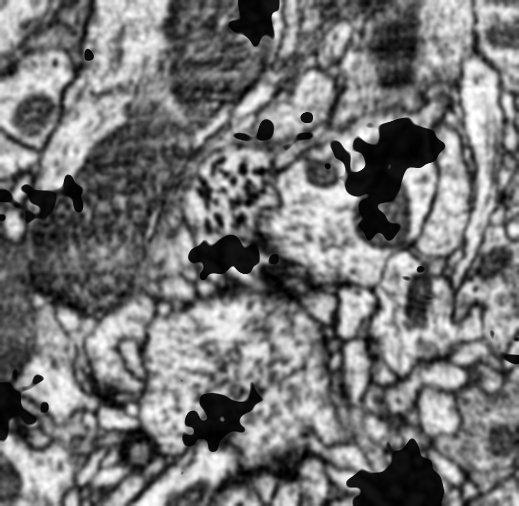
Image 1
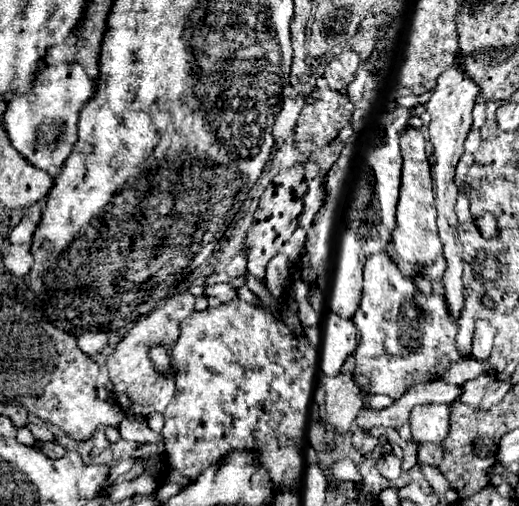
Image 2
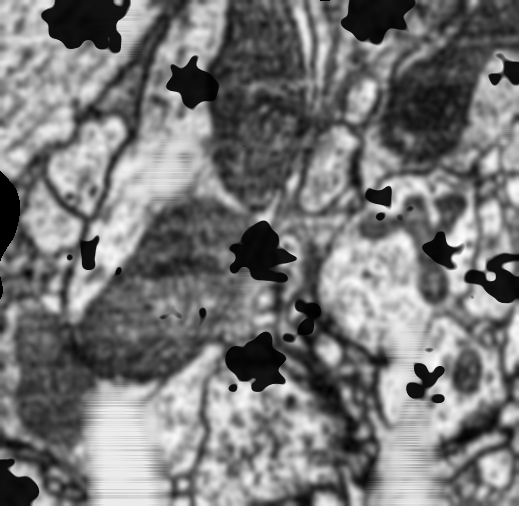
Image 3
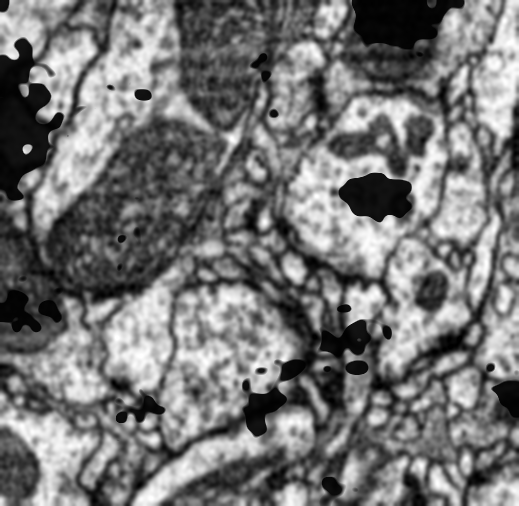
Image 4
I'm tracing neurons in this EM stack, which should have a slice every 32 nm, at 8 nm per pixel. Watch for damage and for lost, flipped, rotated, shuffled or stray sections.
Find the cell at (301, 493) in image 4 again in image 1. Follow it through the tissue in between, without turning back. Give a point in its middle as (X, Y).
(288, 498)

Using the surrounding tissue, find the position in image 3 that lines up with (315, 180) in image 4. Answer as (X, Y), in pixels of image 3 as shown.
(346, 262)

